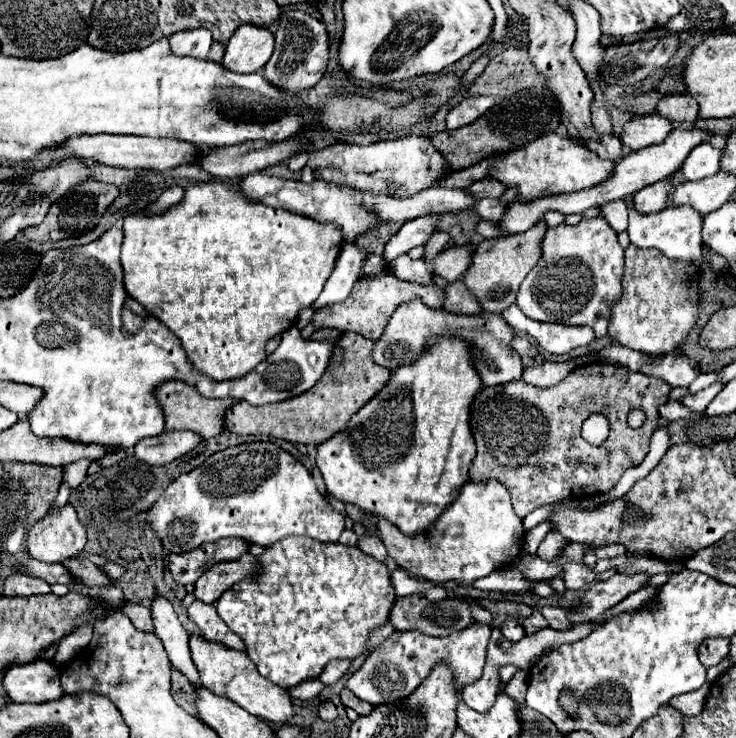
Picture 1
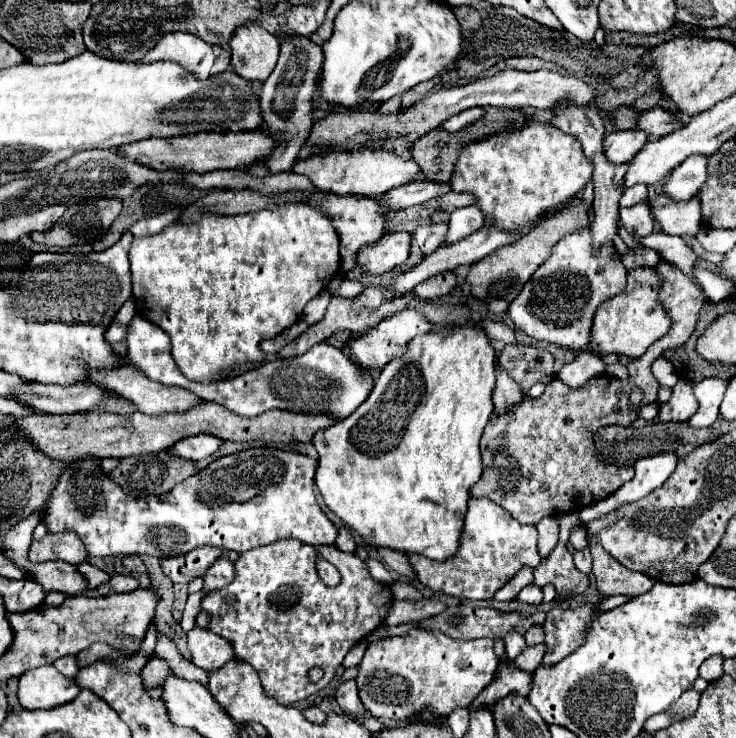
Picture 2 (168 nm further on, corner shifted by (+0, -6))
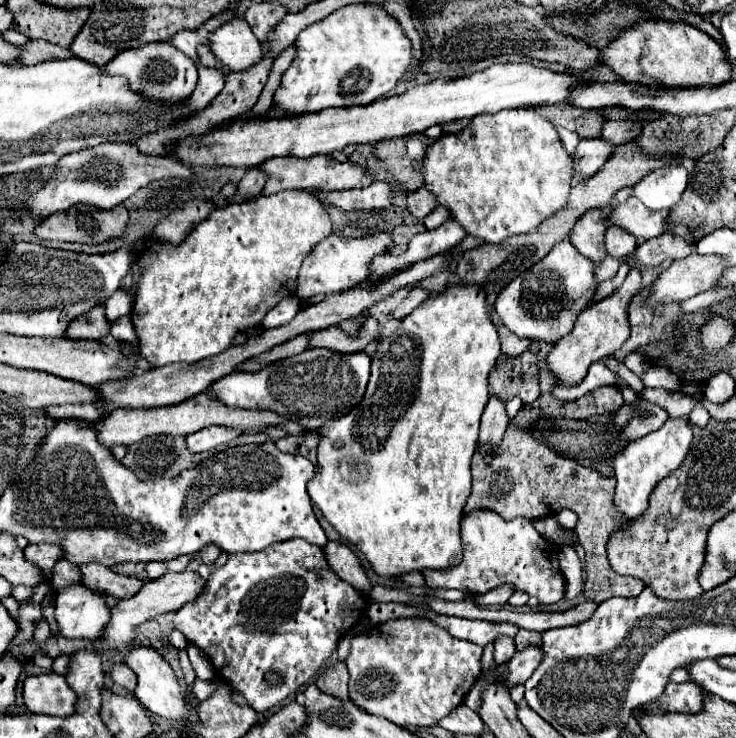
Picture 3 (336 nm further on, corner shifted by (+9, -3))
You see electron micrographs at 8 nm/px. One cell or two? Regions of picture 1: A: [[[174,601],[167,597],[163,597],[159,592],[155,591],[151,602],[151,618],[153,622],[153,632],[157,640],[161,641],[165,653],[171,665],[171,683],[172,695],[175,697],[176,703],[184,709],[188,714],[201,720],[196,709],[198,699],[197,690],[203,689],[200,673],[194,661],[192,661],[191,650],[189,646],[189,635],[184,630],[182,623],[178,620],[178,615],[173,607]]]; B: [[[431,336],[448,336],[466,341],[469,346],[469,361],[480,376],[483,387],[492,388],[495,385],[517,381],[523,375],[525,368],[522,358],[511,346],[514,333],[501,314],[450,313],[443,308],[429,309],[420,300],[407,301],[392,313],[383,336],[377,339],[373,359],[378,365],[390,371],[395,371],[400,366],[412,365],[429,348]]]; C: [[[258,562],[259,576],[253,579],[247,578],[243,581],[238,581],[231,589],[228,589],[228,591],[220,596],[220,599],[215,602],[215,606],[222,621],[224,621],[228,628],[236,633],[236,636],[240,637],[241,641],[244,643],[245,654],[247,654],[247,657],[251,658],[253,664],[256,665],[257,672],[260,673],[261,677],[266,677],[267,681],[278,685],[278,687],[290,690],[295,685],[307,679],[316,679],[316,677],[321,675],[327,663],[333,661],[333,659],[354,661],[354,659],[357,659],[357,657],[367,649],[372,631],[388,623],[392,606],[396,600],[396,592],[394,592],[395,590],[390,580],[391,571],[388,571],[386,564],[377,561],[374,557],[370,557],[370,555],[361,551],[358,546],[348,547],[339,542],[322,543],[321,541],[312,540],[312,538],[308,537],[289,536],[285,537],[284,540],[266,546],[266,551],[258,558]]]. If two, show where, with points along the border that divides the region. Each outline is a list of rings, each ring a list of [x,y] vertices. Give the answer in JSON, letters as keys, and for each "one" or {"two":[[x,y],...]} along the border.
{"A":{"two":[[171,668],[173,667],[179,671],[196,690]]},"B":"one","C":"one"}

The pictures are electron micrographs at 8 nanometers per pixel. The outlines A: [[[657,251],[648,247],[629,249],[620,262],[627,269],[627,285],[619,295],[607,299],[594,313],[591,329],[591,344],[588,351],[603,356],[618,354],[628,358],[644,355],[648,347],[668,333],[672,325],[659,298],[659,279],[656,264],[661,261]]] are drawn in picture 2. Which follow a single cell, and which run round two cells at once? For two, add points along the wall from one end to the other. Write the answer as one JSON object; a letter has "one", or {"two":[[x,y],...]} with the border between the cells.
{"A":{"two":[[655,267],[639,265],[627,272]]}}

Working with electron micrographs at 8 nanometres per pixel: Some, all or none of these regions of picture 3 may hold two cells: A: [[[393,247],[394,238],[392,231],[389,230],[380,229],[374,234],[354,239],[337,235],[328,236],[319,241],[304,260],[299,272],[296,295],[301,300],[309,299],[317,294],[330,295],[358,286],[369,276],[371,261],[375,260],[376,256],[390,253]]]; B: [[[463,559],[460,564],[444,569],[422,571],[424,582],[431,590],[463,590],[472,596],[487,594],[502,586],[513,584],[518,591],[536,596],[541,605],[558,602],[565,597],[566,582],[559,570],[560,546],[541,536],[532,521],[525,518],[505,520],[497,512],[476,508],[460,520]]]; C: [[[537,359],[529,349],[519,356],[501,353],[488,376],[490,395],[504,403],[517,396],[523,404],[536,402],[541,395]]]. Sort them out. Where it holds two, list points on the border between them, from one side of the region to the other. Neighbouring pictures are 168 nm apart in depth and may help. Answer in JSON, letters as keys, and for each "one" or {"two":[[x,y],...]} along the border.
{"A":"one","B":"one","C":"one"}

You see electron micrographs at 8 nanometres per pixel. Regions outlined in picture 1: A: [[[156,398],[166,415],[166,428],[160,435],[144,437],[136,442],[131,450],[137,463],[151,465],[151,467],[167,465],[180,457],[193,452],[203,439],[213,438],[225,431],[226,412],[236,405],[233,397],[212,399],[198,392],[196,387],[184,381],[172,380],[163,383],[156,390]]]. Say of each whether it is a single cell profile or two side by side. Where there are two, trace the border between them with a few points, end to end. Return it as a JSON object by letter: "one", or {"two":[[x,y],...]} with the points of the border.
{"A":{"two":[[165,430],[191,430],[203,438]]}}

